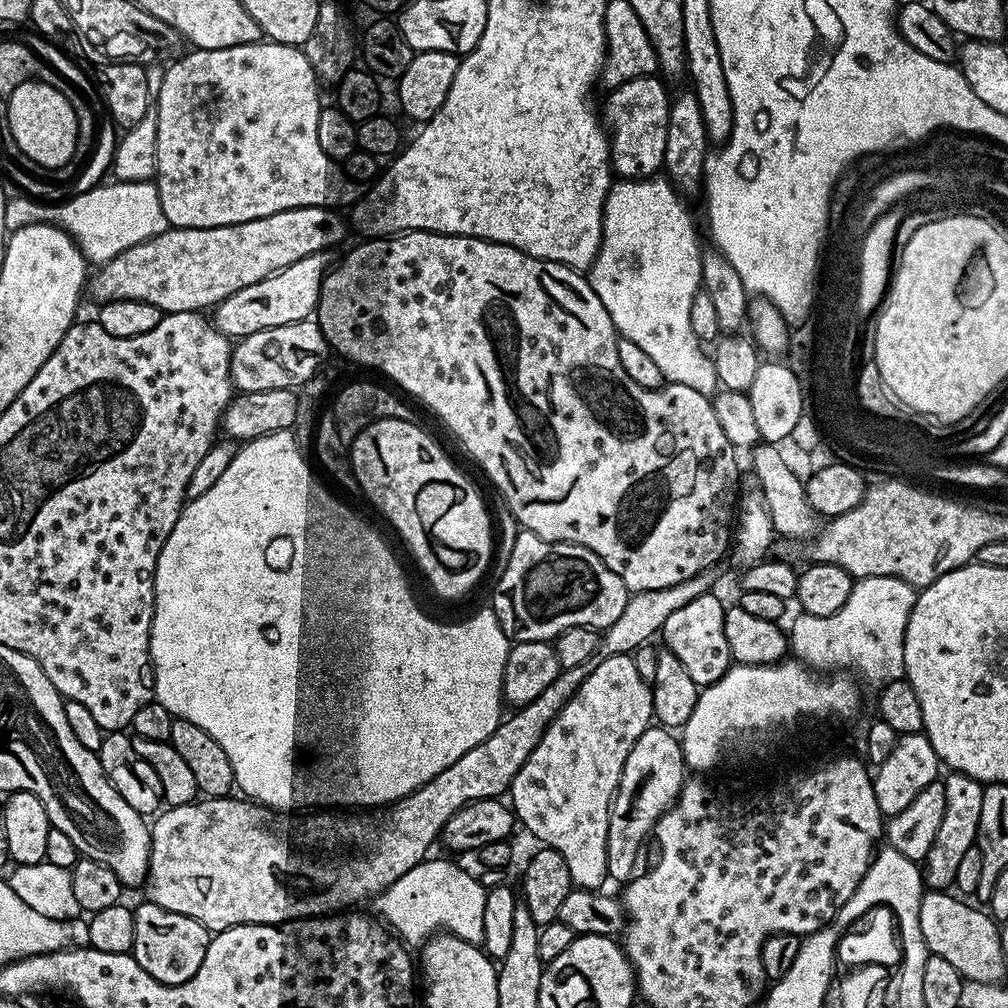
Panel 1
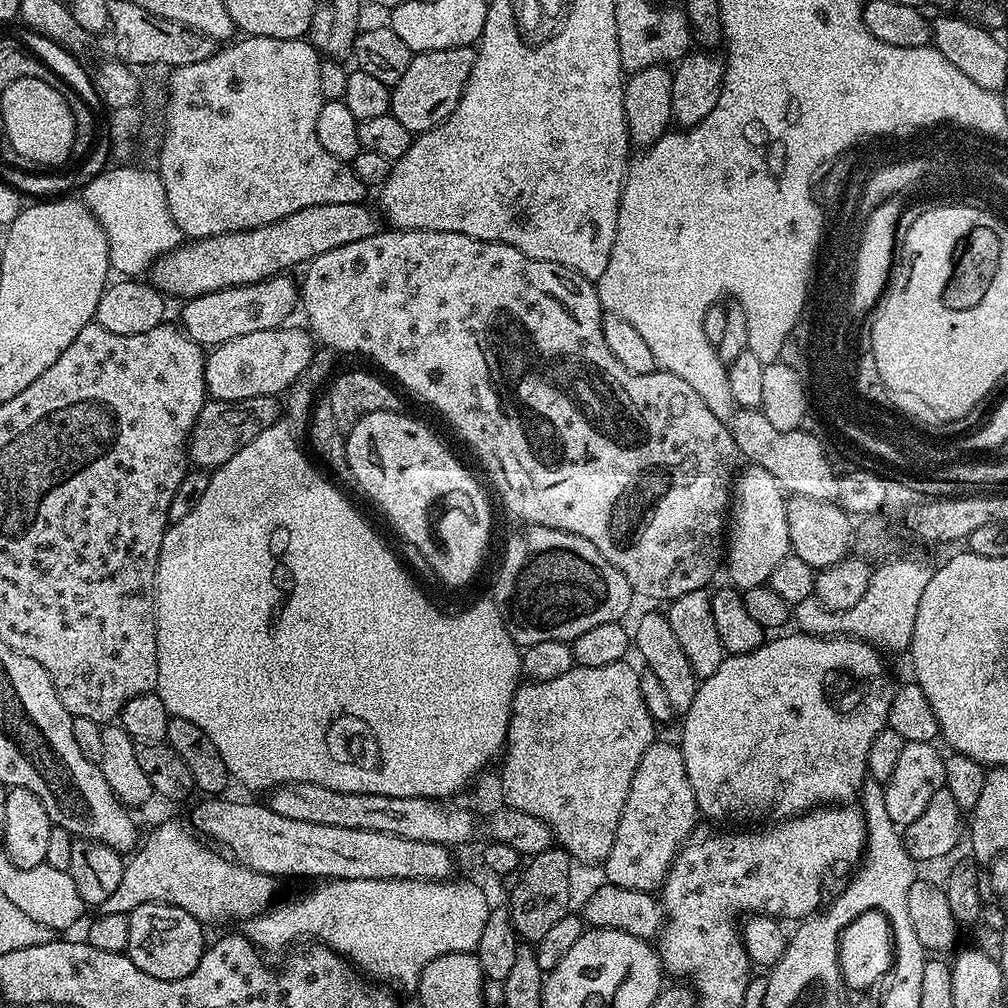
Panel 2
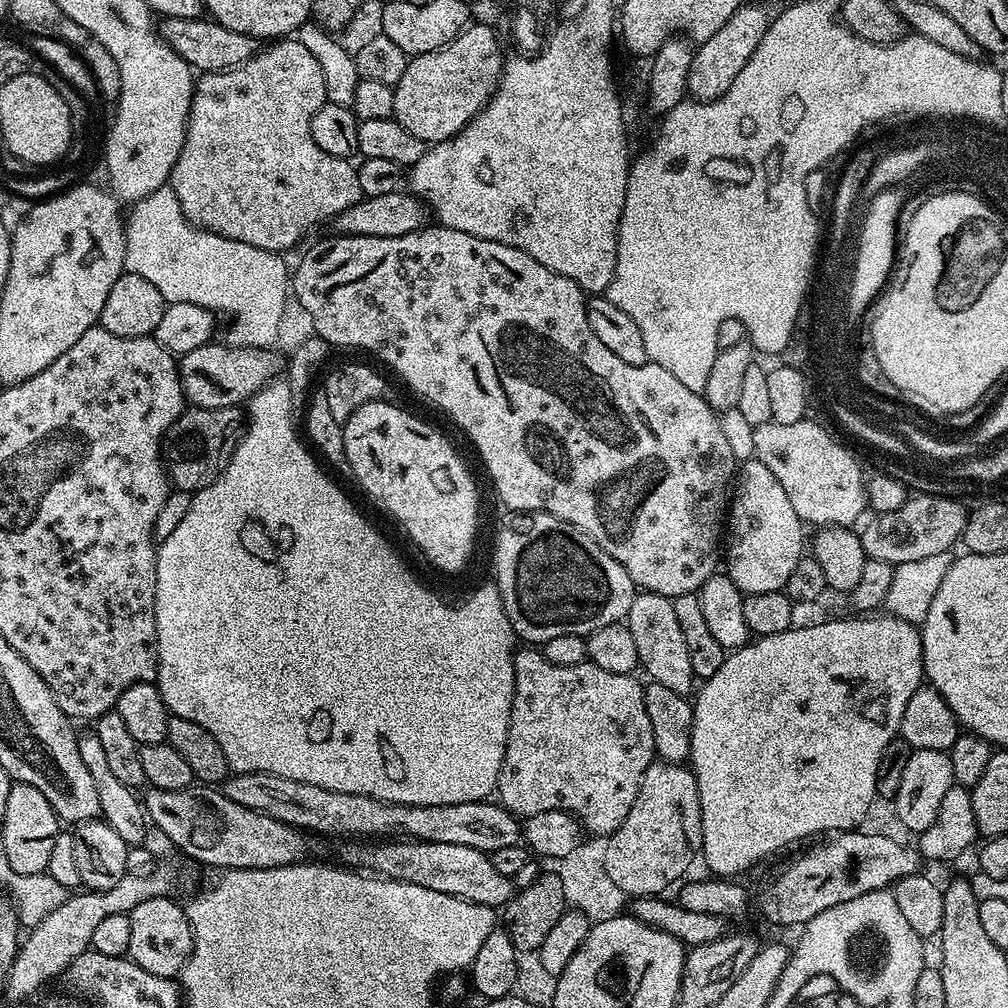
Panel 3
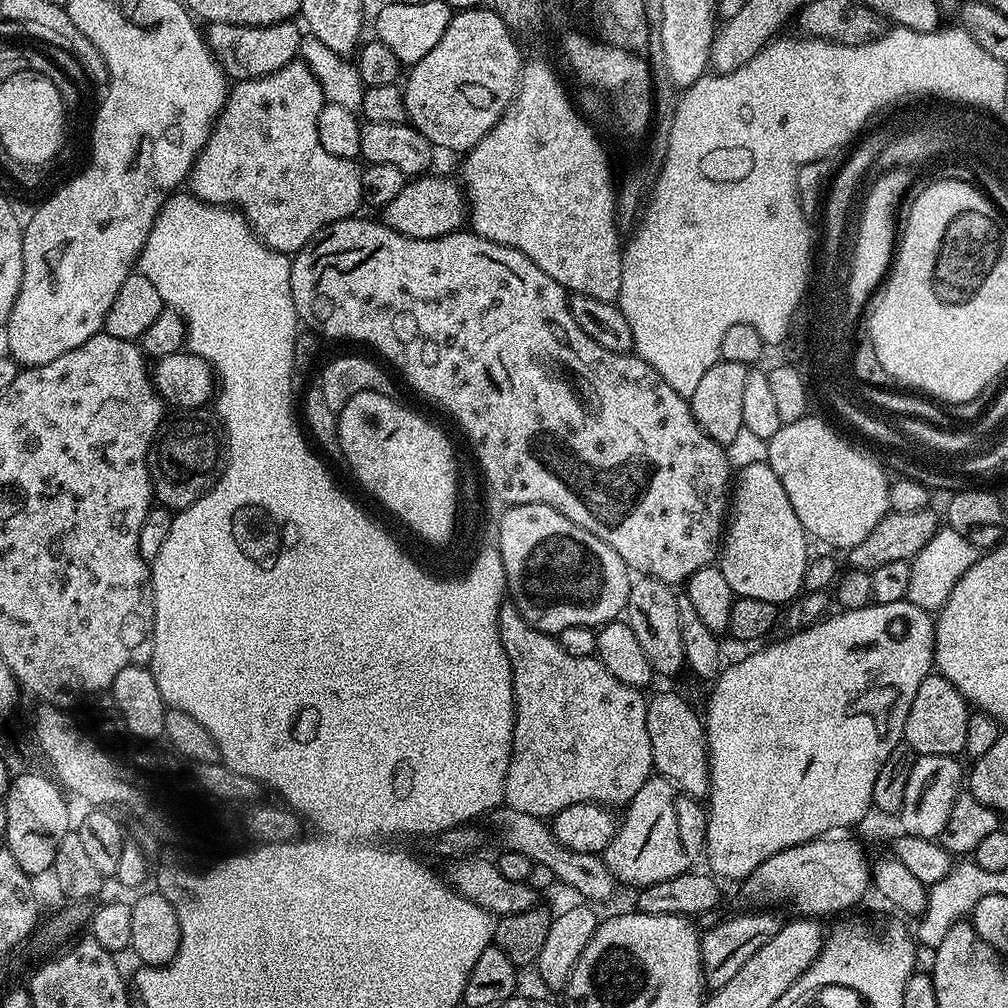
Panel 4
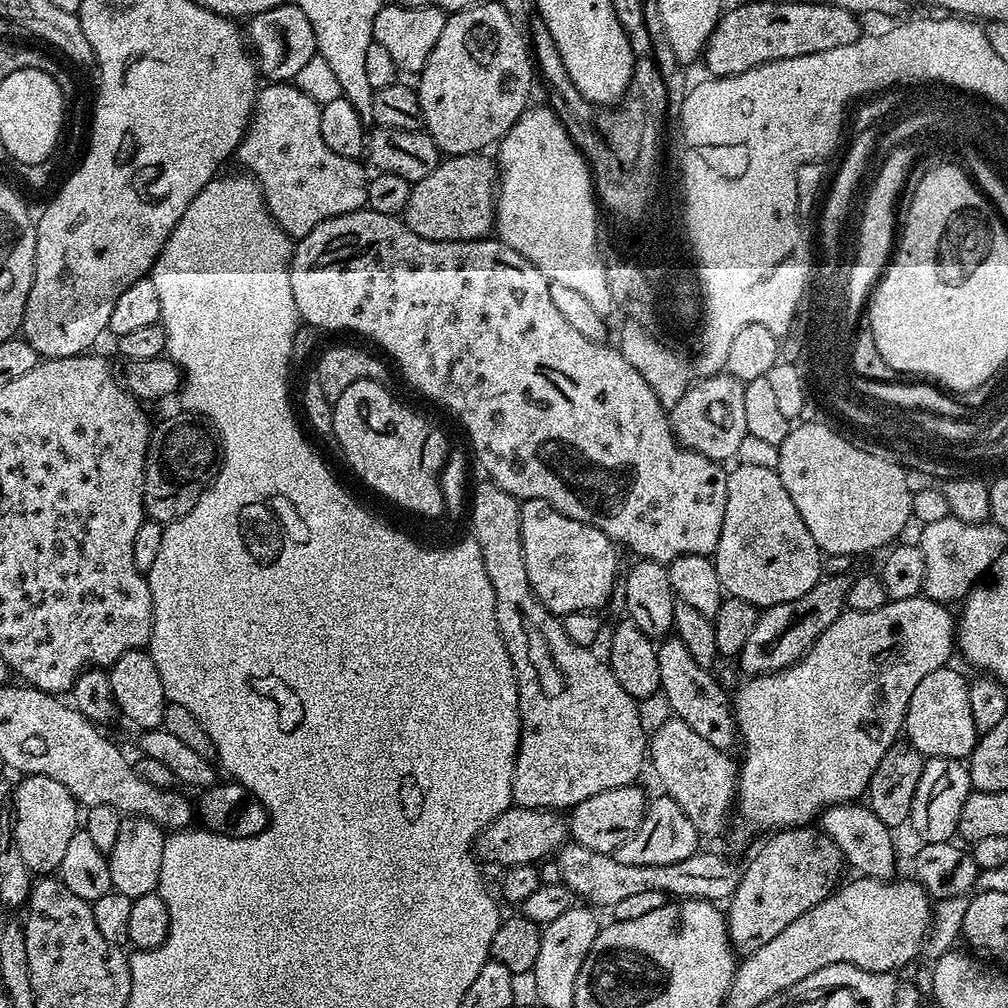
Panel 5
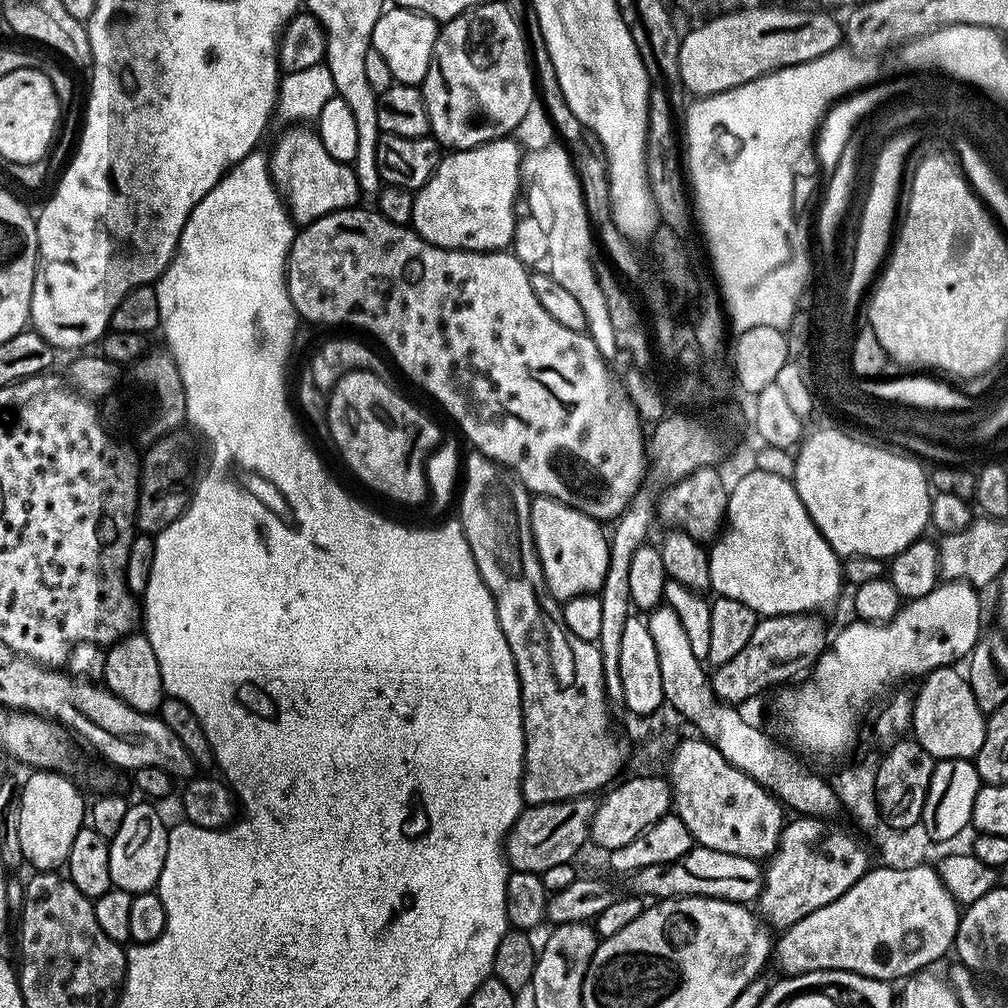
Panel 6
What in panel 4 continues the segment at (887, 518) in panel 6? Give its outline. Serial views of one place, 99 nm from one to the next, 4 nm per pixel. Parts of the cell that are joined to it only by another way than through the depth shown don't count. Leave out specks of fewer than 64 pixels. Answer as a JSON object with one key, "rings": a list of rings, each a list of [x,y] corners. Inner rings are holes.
{"rings":[[[809,414],[798,422],[781,424],[778,434],[768,441],[768,459],[766,463],[778,474],[778,482],[782,482],[782,490],[786,490],[786,498],[790,498],[790,506],[794,506],[794,514],[798,514],[798,522],[802,522],[805,533],[813,541],[821,540],[829,549],[847,550],[858,546],[878,522],[888,515],[888,485],[890,476],[880,469],[876,460],[863,456],[856,448],[851,448],[830,425],[827,419],[819,415]]]}

